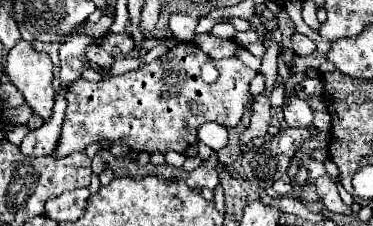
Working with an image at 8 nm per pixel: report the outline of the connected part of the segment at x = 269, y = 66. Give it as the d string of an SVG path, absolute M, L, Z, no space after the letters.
M264 41L264 47L266 47L266 54L262 59L260 72L266 77L266 87L268 87L265 89L264 94L270 96L278 72L277 56L280 45L274 43L274 41Z

